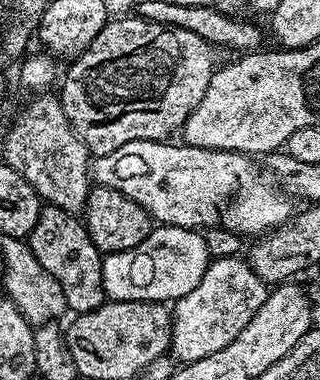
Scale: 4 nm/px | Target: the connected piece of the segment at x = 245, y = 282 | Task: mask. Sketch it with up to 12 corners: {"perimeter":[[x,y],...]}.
{"perimeter":[[243,257],[209,261],[175,299],[177,363],[222,352],[270,286]]}

